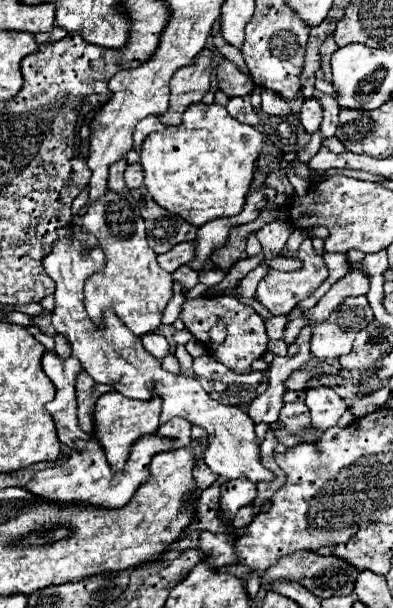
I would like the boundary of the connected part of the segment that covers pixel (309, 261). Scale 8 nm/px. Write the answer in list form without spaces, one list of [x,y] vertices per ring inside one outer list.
[[[305,238],[305,240],[303,240],[303,244],[299,246],[297,258],[303,262],[303,268],[301,268],[301,270],[297,270],[297,272],[277,272],[277,270],[269,270],[269,274],[259,282],[257,300],[259,300],[267,310],[271,310],[273,316],[289,314],[301,300],[309,298],[309,296],[327,280],[327,266],[325,266],[323,258],[313,252],[311,238]]]

